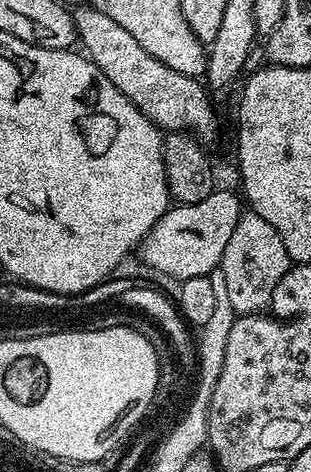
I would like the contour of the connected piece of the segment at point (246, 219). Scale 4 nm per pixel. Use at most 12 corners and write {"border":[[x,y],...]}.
{"border":[[243,212],[220,264],[232,309],[263,312],[291,266],[278,231]]}

